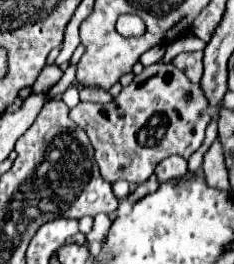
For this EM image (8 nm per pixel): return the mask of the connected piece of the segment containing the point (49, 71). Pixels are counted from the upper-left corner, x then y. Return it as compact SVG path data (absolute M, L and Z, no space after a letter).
M45 66L39 74L39 78L35 80L33 84L33 92L39 92L39 90L47 90L51 86L55 86L63 76L63 70L57 68L57 66Z

